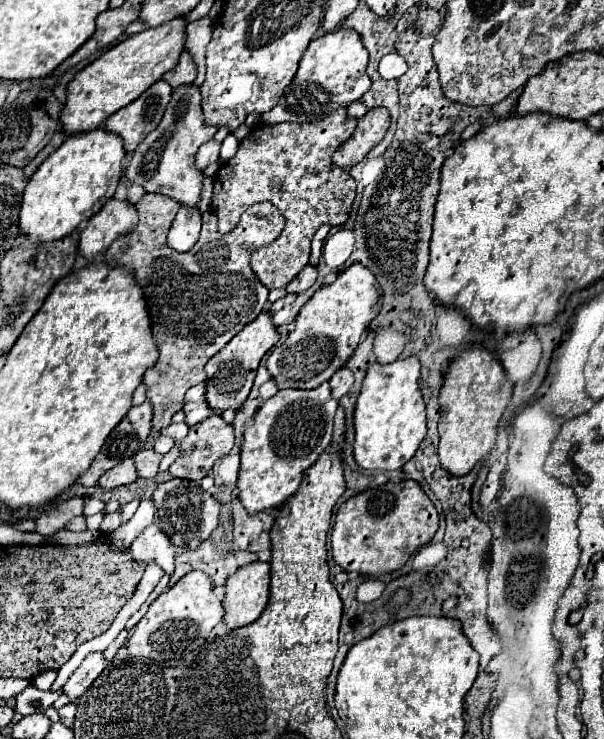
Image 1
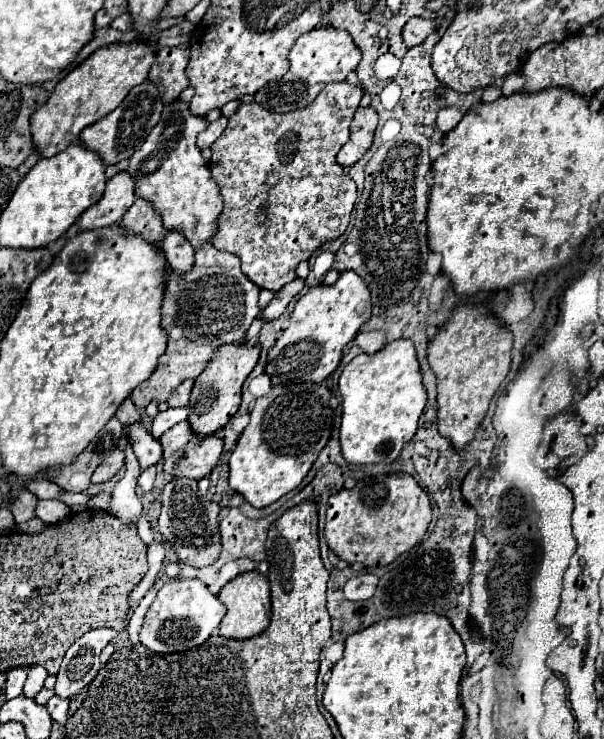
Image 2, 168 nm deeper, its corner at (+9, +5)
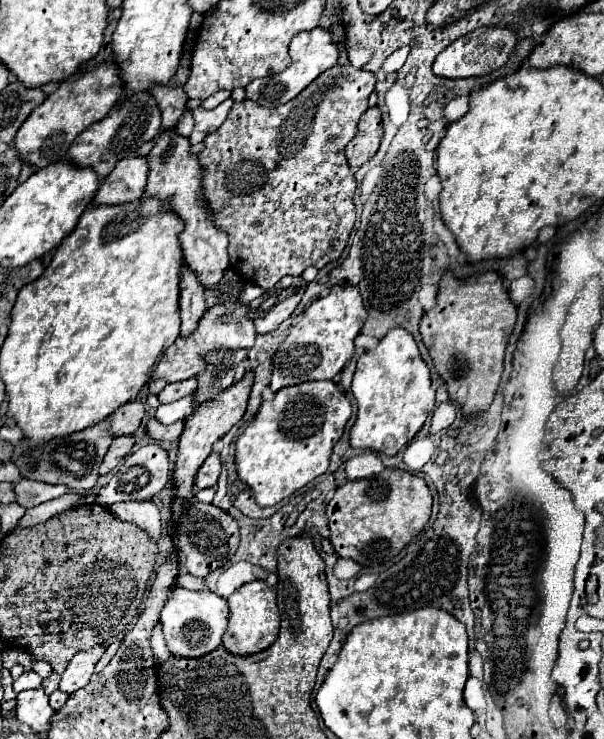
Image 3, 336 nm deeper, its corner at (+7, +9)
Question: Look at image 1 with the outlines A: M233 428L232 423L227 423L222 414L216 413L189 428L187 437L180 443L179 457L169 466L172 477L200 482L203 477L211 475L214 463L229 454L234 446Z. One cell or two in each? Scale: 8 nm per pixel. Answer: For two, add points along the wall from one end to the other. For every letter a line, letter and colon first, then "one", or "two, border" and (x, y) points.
A: one

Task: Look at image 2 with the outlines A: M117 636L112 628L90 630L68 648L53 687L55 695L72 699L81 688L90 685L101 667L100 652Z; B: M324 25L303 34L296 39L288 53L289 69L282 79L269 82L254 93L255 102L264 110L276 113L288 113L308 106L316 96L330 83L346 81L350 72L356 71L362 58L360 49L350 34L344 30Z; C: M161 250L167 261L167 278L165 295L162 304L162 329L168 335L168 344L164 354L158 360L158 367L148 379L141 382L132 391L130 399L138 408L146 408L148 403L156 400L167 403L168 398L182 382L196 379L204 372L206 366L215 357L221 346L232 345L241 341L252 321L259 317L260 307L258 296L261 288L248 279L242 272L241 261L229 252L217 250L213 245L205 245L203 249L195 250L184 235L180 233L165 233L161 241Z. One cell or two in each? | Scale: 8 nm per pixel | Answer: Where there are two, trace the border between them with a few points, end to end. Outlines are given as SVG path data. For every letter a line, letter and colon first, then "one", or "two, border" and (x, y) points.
A: one
B: one
C: two, border (195, 250), (194, 263), (185, 274), (177, 276), (168, 268)

